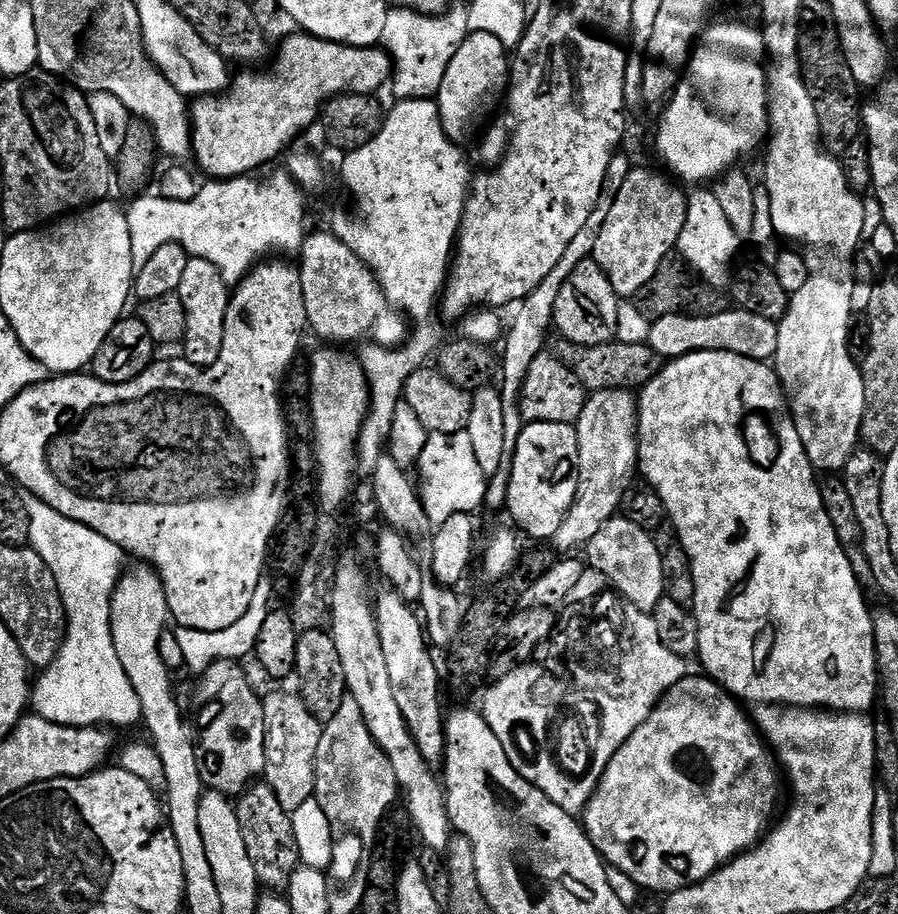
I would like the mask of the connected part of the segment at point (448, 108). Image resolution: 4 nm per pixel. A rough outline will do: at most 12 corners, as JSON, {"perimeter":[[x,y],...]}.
{"perimeter":[[469,32],[446,66],[440,125],[475,141],[509,88],[509,49]]}

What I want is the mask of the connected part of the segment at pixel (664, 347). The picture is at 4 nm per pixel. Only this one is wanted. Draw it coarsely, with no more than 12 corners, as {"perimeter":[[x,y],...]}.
{"perimeter":[[729,310],[651,321],[665,358],[733,352],[771,361],[778,324]]}

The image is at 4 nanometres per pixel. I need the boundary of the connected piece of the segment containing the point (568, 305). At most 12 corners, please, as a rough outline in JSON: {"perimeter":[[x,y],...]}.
{"perimeter":[[593,259],[570,274],[554,328],[582,346],[616,340],[618,306]]}

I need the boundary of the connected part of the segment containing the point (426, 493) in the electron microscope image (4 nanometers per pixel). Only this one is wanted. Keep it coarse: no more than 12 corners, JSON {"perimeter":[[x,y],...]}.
{"perimeter":[[468,431],[431,433],[418,492],[433,522],[485,507]]}

